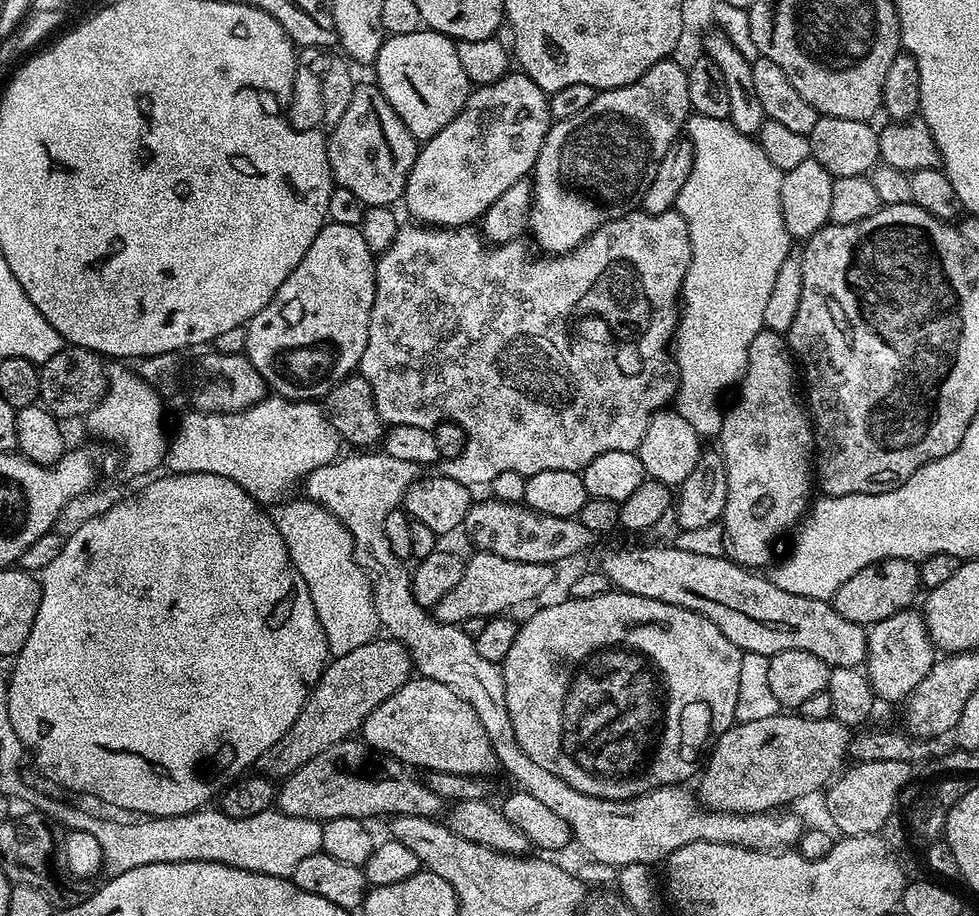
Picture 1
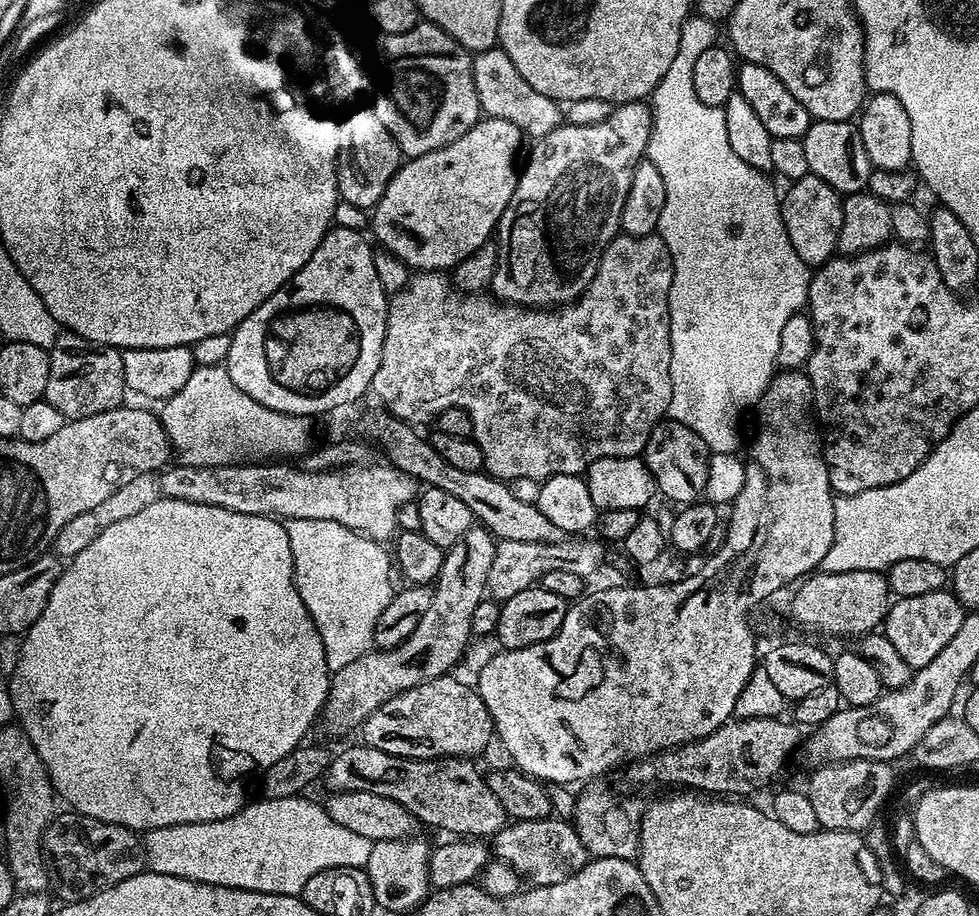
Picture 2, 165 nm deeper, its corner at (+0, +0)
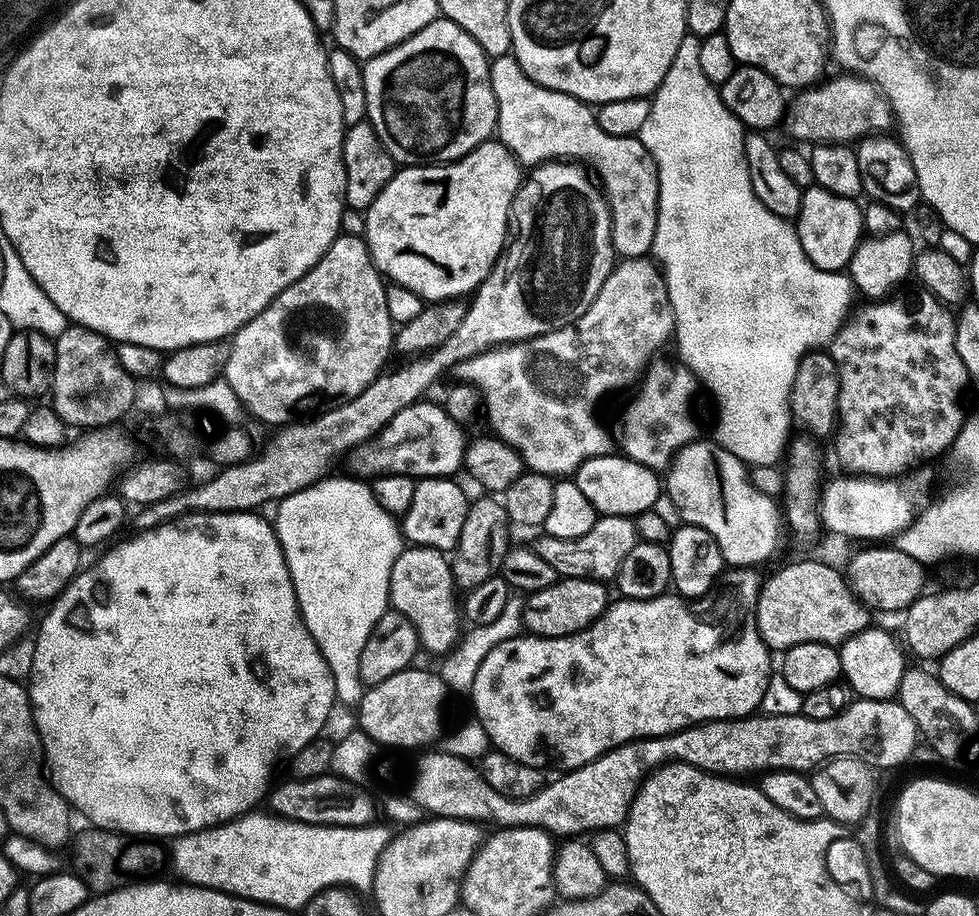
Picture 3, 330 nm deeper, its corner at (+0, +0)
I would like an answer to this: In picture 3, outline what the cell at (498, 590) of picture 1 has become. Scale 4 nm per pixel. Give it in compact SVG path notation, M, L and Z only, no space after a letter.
M600 516L590 530L590 534L582 534L582 538L554 538L547 534L534 544L536 553L554 566L557 577L582 578L601 582L615 581L618 570L625 560L626 554L634 550L638 542L636 521L630 516Z

